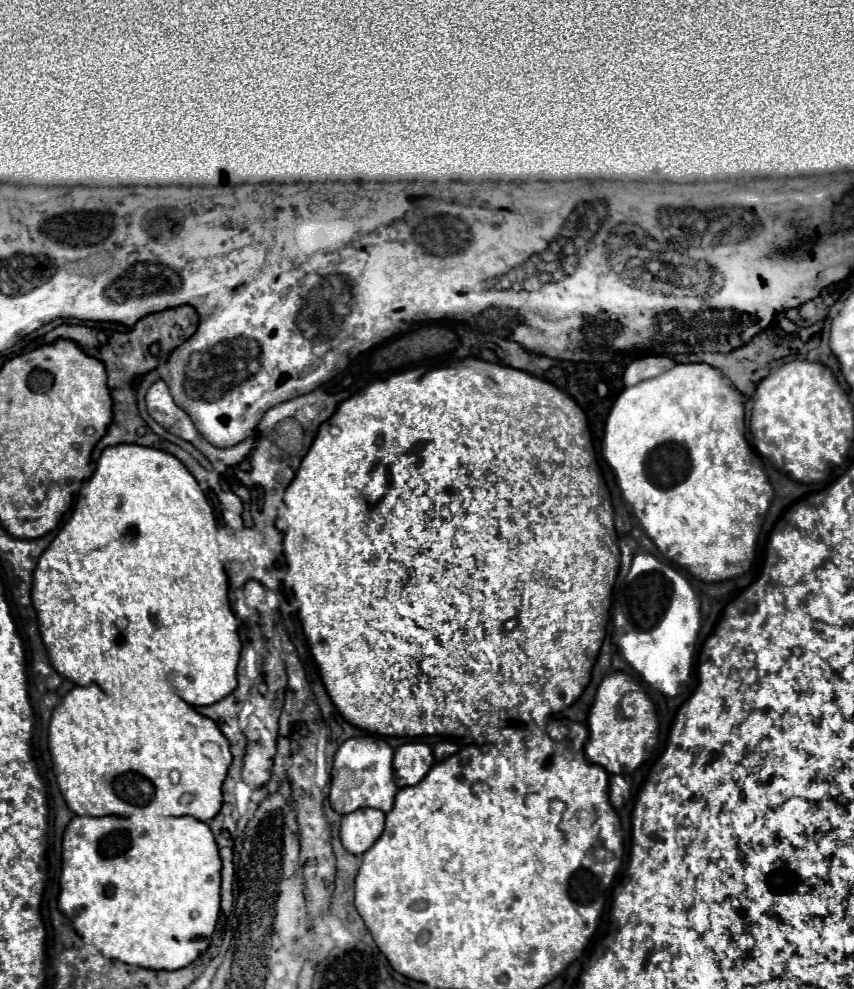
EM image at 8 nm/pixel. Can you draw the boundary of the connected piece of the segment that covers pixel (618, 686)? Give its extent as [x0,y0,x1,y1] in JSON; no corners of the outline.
[586,672,658,774]

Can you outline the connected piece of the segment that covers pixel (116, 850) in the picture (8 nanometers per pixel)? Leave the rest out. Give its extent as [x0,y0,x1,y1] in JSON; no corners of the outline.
[58,816,220,970]

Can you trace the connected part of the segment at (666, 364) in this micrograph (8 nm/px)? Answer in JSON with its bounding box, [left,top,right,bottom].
[624,356,676,386]

